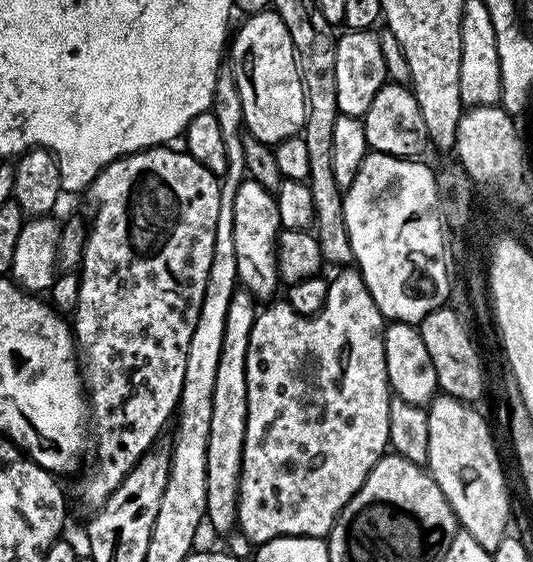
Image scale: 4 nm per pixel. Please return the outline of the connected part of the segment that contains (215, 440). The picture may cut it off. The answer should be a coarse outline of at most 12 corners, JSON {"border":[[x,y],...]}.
{"border":[[258,301],[226,310],[206,442],[206,520],[237,527],[246,350]]}

